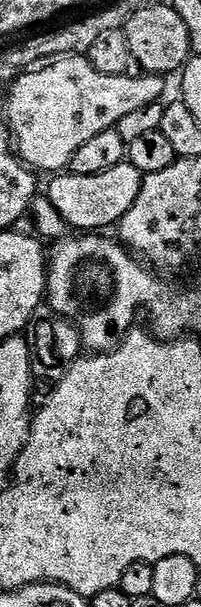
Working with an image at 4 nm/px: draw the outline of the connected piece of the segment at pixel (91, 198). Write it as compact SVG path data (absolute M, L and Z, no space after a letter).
M127 160L106 168L94 176L78 176L71 172L60 172L46 189L49 203L57 209L58 216L68 228L76 232L104 232L107 226L115 227L126 216L144 183L144 175Z

